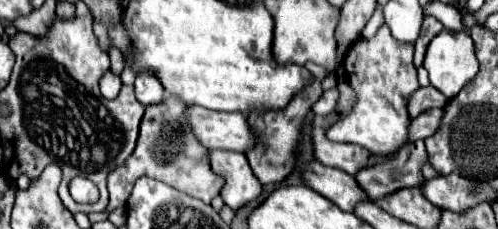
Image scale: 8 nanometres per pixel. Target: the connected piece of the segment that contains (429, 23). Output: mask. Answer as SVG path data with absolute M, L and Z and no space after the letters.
M425 17L423 25L421 25L421 33L419 39L415 41L415 67L423 65L423 57L425 57L425 49L429 45L429 41L443 29L441 21L437 21L435 17Z

